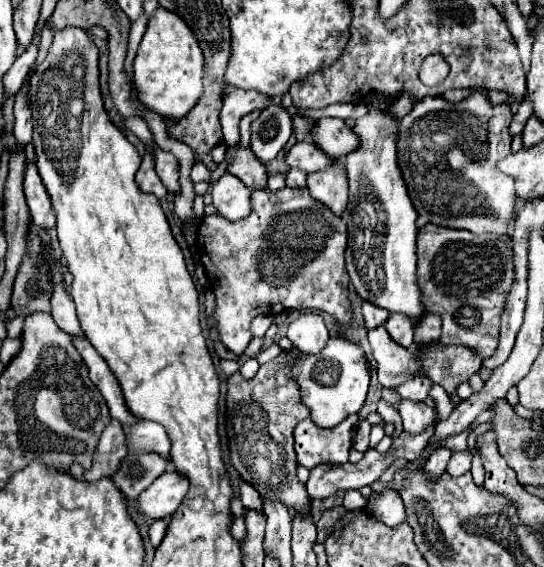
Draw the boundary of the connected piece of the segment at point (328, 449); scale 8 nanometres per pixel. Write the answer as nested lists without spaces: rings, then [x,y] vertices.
[[[349,415],[347,421],[333,429],[321,429],[311,419],[301,421],[295,427],[295,451],[299,465],[313,469],[321,463],[345,463],[353,445],[353,429],[357,415]]]

